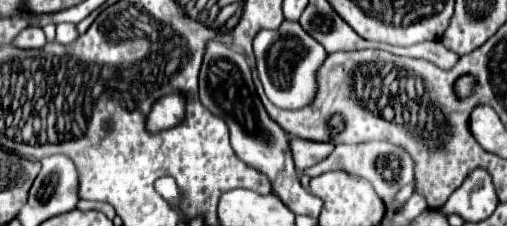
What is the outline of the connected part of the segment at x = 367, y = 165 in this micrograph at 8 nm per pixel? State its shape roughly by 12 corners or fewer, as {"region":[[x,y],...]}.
{"region":[[387,141],[335,145],[309,177],[361,175],[391,203],[413,181],[413,159]]}

